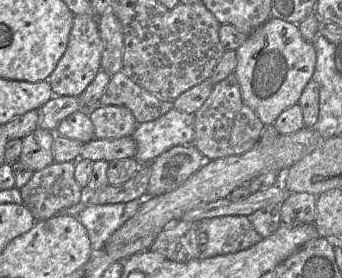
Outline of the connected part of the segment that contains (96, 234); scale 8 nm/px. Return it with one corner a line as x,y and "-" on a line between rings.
141,199
127,203
87,205
78,219
88,232
93,252
102,250
112,236
141,204

